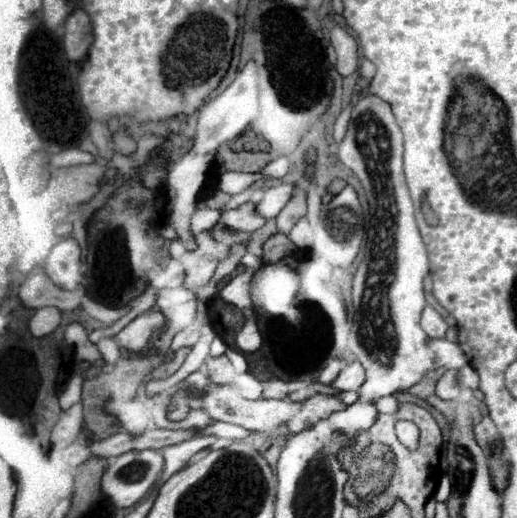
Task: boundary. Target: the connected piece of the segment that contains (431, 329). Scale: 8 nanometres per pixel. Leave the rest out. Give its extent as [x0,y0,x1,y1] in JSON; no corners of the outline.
[421,305,447,337]

